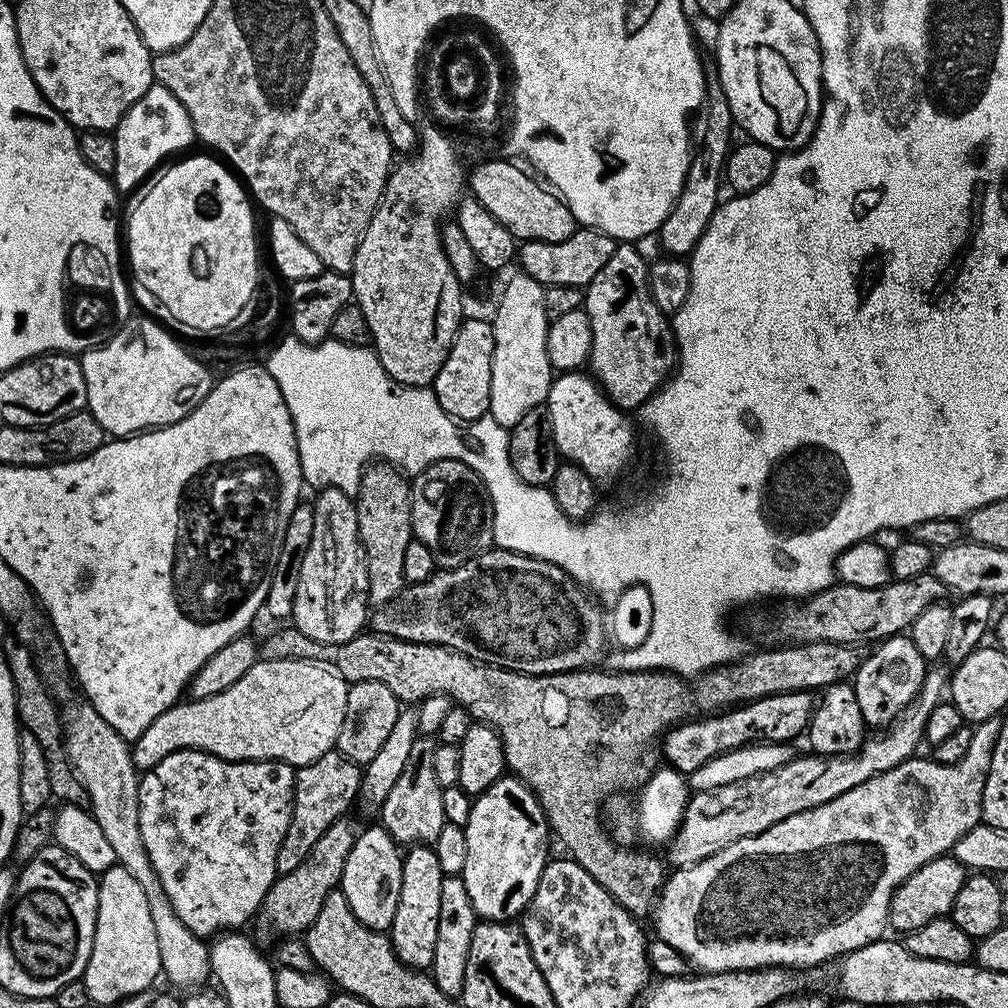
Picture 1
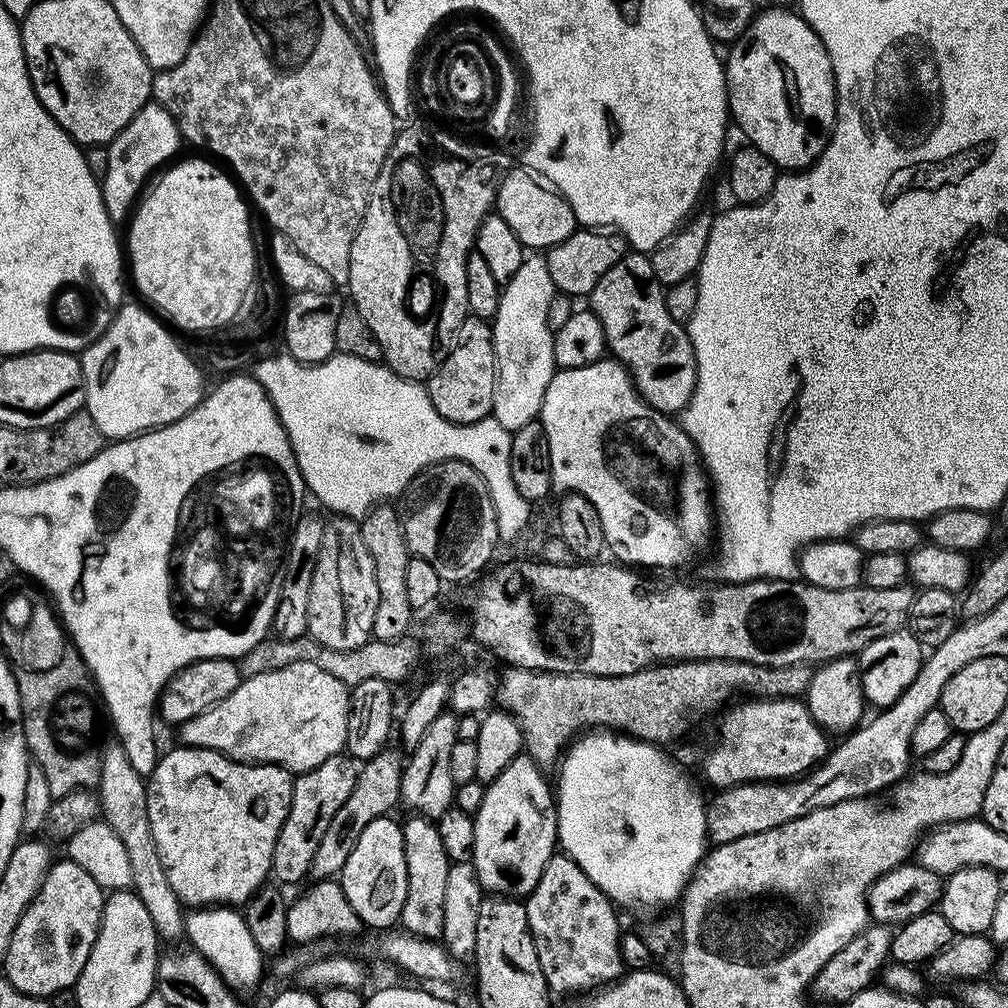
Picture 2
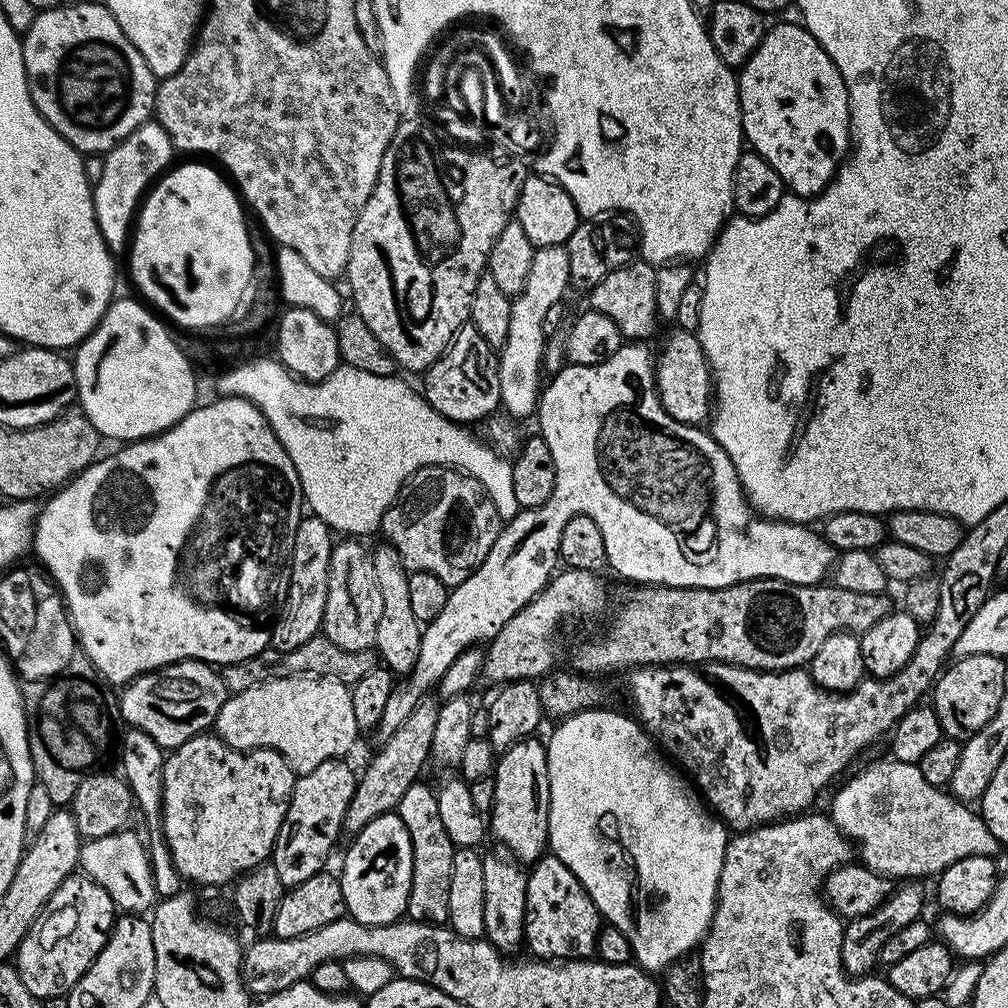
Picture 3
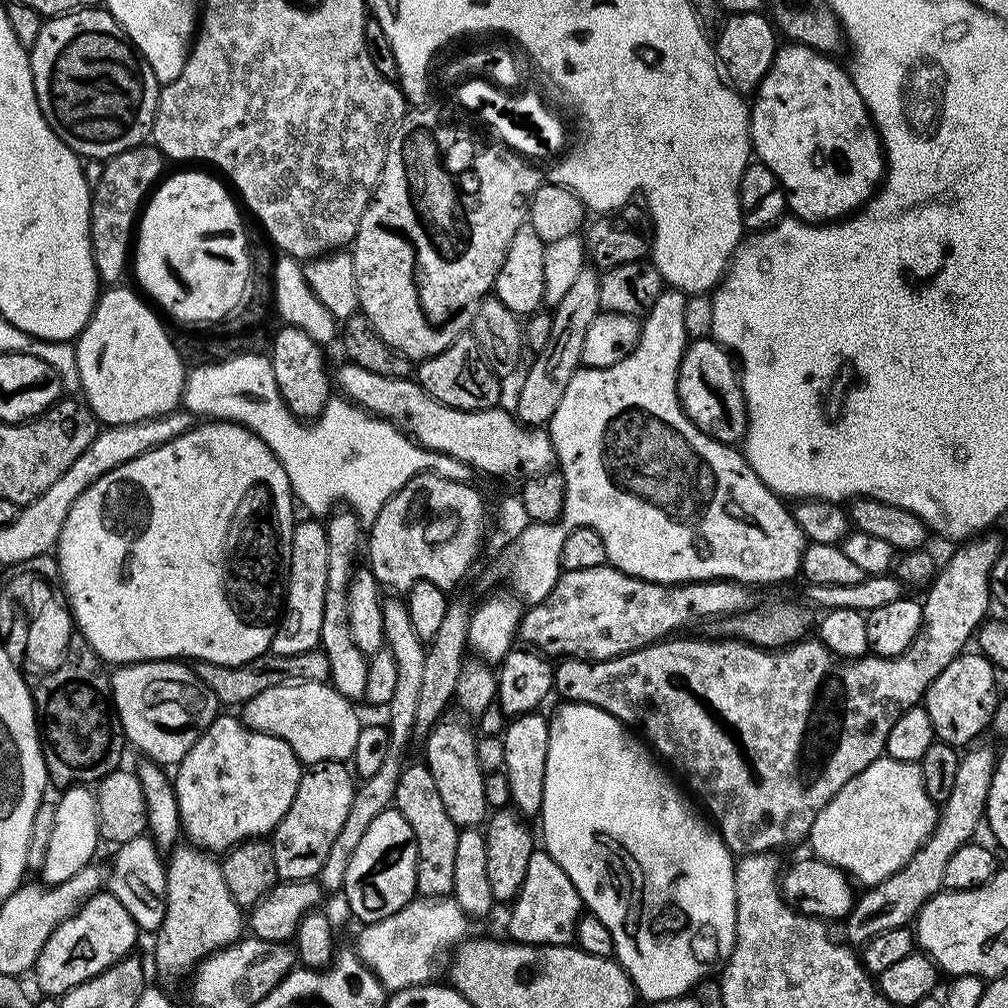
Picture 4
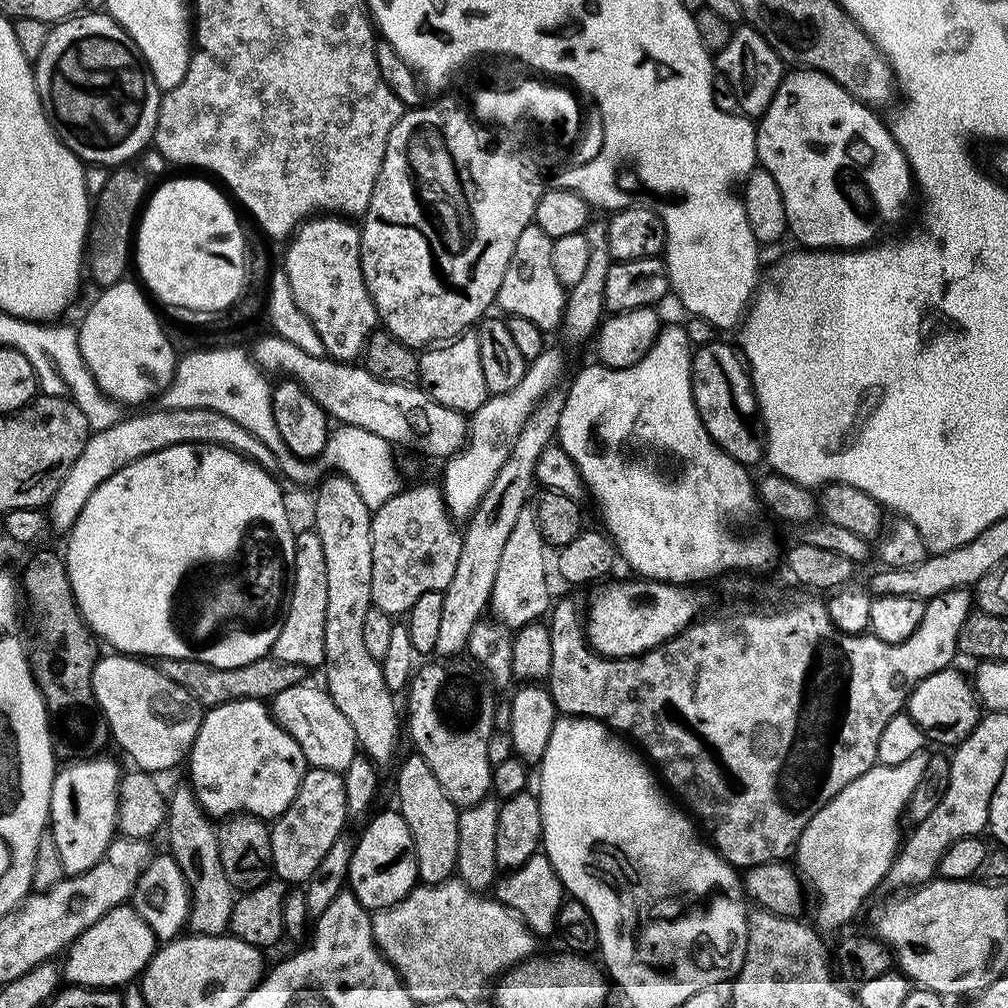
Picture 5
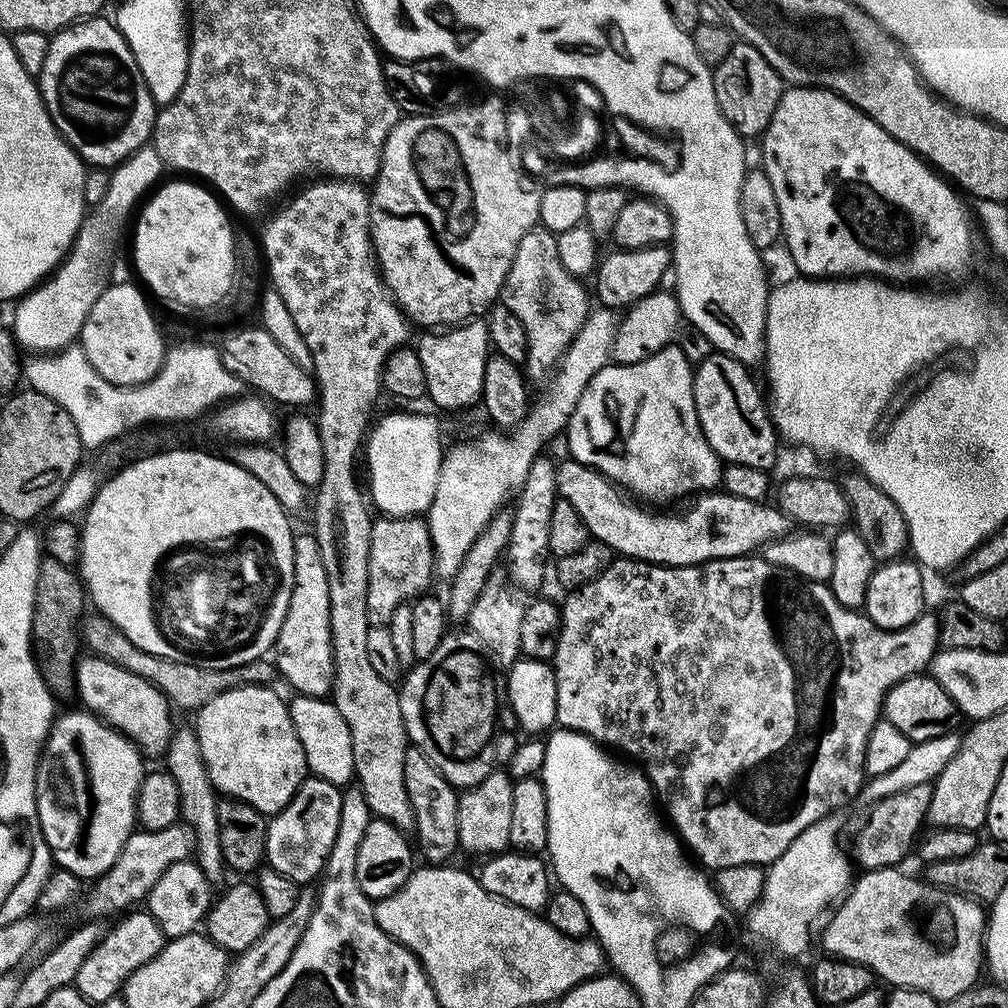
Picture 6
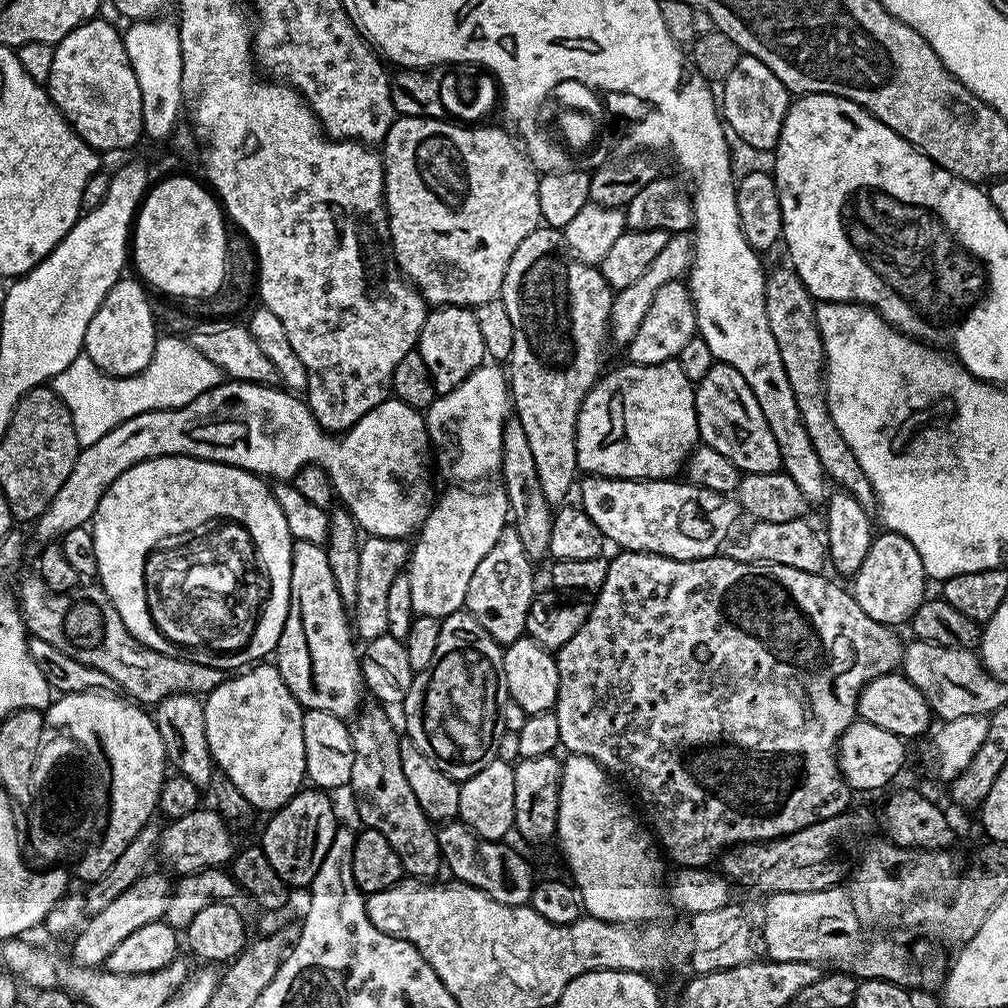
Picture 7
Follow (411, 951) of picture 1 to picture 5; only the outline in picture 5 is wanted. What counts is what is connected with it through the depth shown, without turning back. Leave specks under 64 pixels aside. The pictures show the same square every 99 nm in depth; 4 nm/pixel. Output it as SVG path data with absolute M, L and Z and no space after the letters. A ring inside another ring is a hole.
M411 754L404 761L399 761L400 769L396 772L396 800L398 811L406 818L406 826L410 826L410 834L414 838L416 851L416 874L420 884L441 884L443 880L453 879L458 862L458 818L460 809L449 798L446 790L438 783L434 770L430 770L430 762L419 754Z

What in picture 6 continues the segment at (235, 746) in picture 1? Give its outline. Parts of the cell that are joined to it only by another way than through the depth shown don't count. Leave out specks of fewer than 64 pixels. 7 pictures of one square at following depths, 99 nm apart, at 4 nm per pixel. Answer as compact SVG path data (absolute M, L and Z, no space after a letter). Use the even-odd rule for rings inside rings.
M296 694L291 697L288 709L294 722L294 730L304 747L308 772L331 784L351 785L356 771L354 746L350 742L350 726L346 726L346 721L342 719L342 714L338 714L331 699Z

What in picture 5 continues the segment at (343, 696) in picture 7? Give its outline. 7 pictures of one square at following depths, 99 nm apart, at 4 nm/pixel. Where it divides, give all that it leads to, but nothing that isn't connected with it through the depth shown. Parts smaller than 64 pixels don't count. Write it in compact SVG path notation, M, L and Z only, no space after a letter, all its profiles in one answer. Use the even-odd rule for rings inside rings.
M314 530L297 531L294 542L292 590L288 598L288 612L282 630L274 642L271 655L282 662L301 664L306 670L324 663L324 635L326 634L326 553Z

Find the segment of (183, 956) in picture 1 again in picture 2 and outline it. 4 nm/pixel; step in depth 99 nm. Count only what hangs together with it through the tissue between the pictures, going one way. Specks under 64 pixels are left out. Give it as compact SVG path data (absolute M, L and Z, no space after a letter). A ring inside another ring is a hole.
M112 742L107 749L103 749L100 757L100 782L98 785L98 795L100 797L100 811L102 813L103 823L109 824L122 838L122 846L126 846L126 854L130 857L130 872L132 874L132 888L138 898L142 898L142 906L146 906L150 918L156 927L157 937L161 941L181 939L185 935L184 916L186 913L185 905L180 903L178 894L174 894L169 880L166 878L166 870L162 870L162 858L158 858L158 846L154 846L154 834L150 834L150 814L146 814L146 794L148 785L145 777L130 766L130 758L126 758L126 750L118 742Z

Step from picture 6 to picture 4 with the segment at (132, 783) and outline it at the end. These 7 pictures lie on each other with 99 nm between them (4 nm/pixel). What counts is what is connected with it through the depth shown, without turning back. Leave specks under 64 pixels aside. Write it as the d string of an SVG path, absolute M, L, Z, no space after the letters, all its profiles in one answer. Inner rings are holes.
M73 786L63 789L61 800L55 801L54 831L50 833L50 846L46 846L46 862L38 869L45 885L51 886L74 878L78 870L93 863L96 843L101 843L100 823L96 813L96 798L88 786Z

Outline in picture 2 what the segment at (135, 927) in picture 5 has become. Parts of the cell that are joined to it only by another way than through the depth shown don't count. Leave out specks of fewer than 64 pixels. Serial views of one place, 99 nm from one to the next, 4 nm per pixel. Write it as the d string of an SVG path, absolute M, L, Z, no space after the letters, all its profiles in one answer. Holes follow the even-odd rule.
M67 858L57 859L48 869L30 906L26 906L22 918L18 918L18 926L14 926L14 934L2 962L3 975L18 991L37 998L50 998L58 990L73 987L82 974L82 966L86 966L86 958L90 958L90 950L100 933L105 899L105 889L100 888L98 882L94 882L94 878L90 878L90 874L82 870L82 866Z

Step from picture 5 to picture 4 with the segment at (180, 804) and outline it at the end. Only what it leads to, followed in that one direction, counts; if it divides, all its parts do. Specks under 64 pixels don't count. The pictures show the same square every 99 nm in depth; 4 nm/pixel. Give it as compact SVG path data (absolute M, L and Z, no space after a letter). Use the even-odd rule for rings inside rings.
M181 842L167 853L166 871L166 914L162 926L154 934L156 968L164 976L176 976L179 972L191 973L206 957L241 939L246 932L246 916L240 904L234 902L234 894L230 894L230 886L226 886L226 878L222 878L220 860L213 853L191 842Z

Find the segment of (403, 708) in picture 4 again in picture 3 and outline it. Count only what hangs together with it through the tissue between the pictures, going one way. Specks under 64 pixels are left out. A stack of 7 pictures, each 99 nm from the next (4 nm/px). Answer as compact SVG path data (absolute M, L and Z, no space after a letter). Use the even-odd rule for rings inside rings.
M380 542L377 548L371 549L371 554L374 562L374 574L378 574L378 590L382 590L382 618L378 618L374 648L383 667L397 677L404 678L414 670L422 631L420 620L414 618L414 609L410 606L409 571L404 567L398 550L394 550L392 544Z

